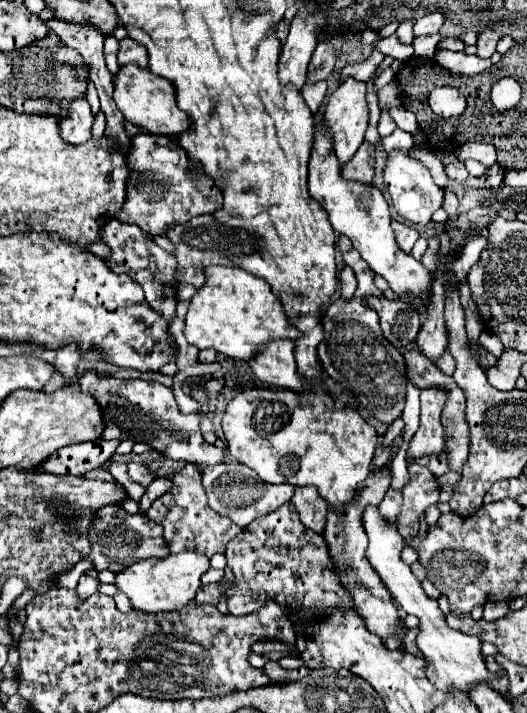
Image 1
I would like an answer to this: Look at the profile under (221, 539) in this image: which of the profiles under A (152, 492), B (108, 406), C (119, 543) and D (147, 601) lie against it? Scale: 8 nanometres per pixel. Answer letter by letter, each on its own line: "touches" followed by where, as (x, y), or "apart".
A: touches (163, 493)
B: touches (195, 464)
C: touches (162, 531)
D: touches (192, 550)

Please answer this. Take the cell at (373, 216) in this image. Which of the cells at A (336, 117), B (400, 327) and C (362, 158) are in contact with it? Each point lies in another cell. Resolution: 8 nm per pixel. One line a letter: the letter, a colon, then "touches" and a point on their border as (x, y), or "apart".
A: touches (331, 143)
B: touches (403, 299)
C: touches (352, 180)

